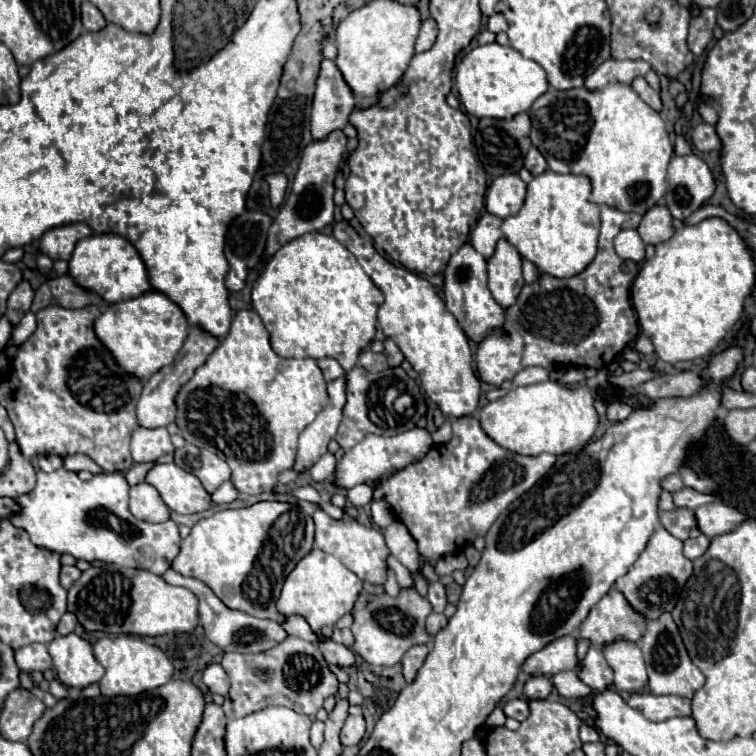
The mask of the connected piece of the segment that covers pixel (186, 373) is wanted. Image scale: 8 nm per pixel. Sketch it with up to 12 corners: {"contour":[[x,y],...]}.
{"contour":[[188,328],[174,364],[144,382],[138,424],[168,426],[174,398],[220,344]]}

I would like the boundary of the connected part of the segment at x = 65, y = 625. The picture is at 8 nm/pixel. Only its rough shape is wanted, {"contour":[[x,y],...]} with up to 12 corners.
{"contour":[[72,612],[60,618],[58,632],[70,634],[78,624]]}

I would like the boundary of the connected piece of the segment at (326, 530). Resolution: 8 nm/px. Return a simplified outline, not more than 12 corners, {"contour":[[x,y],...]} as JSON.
{"contour":[[316,510],[316,544],[364,582],[384,584],[382,530]]}

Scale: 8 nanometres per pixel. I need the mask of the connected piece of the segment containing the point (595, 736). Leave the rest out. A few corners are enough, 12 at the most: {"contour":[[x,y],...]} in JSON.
{"contour":[[586,722],[580,726],[582,742],[598,742],[600,734]]}

